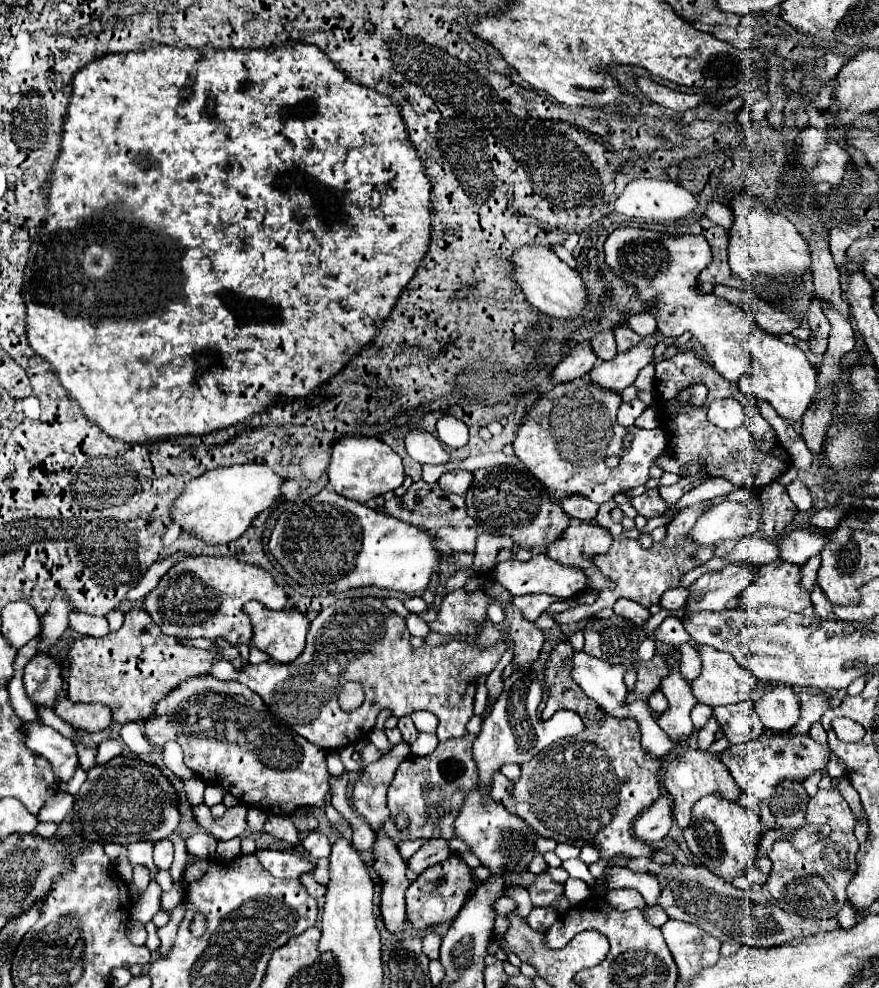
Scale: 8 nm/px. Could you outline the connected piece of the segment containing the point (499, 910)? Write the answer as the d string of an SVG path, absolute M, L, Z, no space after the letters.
M501 896L499 900L495 900L495 904L493 904L493 910L495 910L497 916L505 916L513 908L517 908L517 902L511 900L511 898L505 898L505 896Z

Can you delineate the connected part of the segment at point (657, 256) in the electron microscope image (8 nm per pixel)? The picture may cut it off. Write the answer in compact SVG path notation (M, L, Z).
M623 226L607 236L603 252L607 270L635 288L637 298L655 314L663 336L679 338L685 332L693 334L715 370L729 382L737 382L749 370L751 358L747 358L741 344L757 324L741 308L699 290L697 278L711 262L711 250L703 234L667 234L651 228Z

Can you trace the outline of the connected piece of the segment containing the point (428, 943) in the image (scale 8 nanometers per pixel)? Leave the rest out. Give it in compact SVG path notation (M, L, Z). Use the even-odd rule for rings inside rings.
M429 928L425 932L425 938L423 938L423 952L431 960L437 960L439 958L439 946L441 946L441 934L437 934L433 928Z

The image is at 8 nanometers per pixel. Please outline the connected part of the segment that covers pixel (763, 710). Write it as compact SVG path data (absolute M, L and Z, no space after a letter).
M769 684L763 690L763 696L755 702L755 710L765 728L785 732L799 722L801 700L793 686Z

